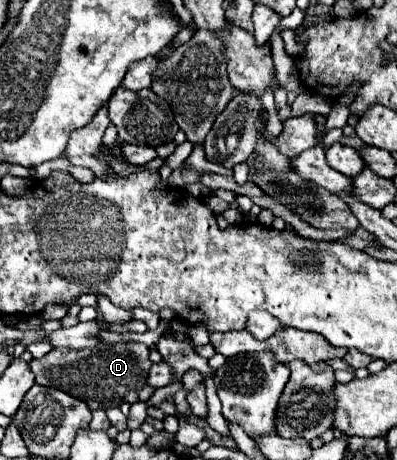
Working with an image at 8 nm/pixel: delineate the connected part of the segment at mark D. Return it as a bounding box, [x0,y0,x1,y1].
[29,342,151,410]

